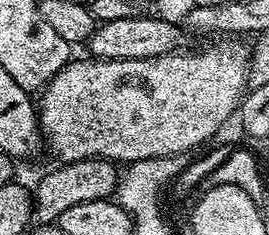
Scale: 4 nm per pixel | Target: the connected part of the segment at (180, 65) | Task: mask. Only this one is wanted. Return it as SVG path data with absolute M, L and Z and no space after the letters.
M222 38L215 48L206 48L203 52L186 52L187 50L175 50L169 52L167 56L157 56L156 58L140 58L139 60L104 60L101 58L85 58L86 60L71 59L70 62L45 84L40 92L40 97L36 107L38 110L38 126L41 139L55 152L62 162L72 160L113 160L115 162L129 162L132 160L143 160L144 158L156 158L157 156L180 156L190 154L197 144L202 144L205 140L213 141L218 131L226 124L226 119L230 115L239 111L240 105L248 91L246 79L249 74L251 49L238 38Z

